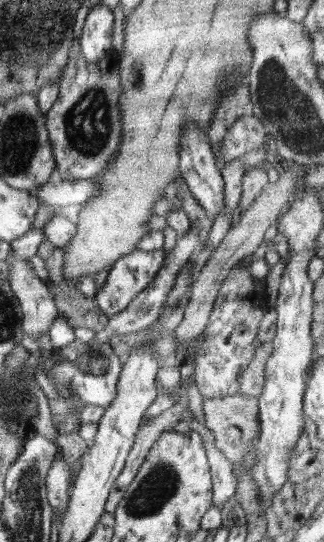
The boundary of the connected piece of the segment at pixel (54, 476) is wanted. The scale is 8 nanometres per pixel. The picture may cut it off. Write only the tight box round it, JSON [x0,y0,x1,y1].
[45,455,72,521]

